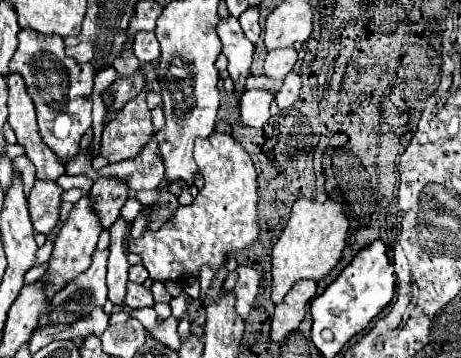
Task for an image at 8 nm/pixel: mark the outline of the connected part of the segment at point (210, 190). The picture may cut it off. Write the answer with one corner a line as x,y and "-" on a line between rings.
212,131
194,147
194,159
206,181
194,203
188,207
178,207
178,213
174,213
174,217
170,217
170,221
158,233
150,233
146,229
142,213
132,223
134,241
130,243
130,251
142,257
152,281
164,283
168,279
180,279
186,273
196,275
202,265
210,265
214,271
218,271
228,253
250,247
258,237
256,171
244,147
230,135

